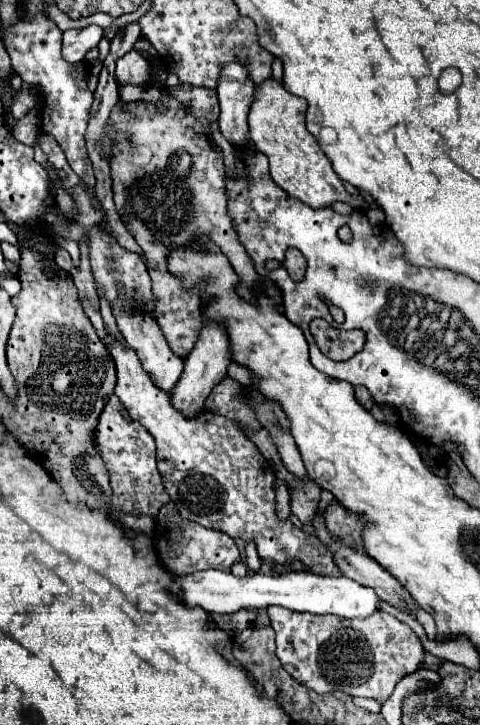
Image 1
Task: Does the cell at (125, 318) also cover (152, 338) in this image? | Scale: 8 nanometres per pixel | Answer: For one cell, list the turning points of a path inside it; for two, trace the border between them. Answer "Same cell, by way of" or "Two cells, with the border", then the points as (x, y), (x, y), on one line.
Same cell, by way of (132, 335)

